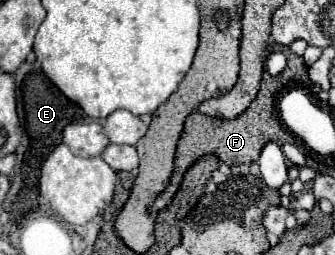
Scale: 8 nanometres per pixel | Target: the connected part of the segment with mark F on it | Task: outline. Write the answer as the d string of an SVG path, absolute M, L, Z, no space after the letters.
M274 45L274 51L282 51L282 53L286 55L288 67L286 67L280 75L276 75L276 77L272 77L272 75L268 75L268 71L264 71L262 87L260 87L256 99L250 103L250 107L248 107L242 115L238 115L238 117L234 117L234 119L216 119L216 117L206 116L194 110L187 117L180 141L178 141L178 149L176 149L176 163L174 163L170 185L156 197L152 205L152 211L154 211L154 213L160 211L160 209L164 209L164 207L172 201L172 197L176 195L176 191L178 191L180 187L182 175L184 175L186 169L188 169L194 161L198 161L202 155L215 155L220 161L224 161L226 165L234 167L238 165L240 166L240 168L238 168L240 169L240 174L247 175L249 174L250 165L258 159L258 155L260 155L260 151L262 151L262 147L264 147L266 143L270 143L270 141L274 141L274 143L282 141L282 143L284 143L286 139L288 139L288 141L294 139L292 135L288 135L286 127L280 125L280 121L278 121L278 117L276 117L274 101L276 101L276 93L278 93L280 89L284 89L290 81L296 79L296 81L300 81L300 83L308 83L308 67L304 65L304 59L298 57L298 55L294 55L288 47Z

